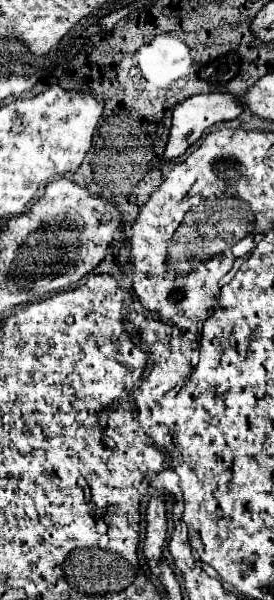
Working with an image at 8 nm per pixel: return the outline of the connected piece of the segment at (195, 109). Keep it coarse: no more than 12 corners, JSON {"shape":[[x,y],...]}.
{"shape":[[197,94],[173,108],[163,160],[181,156],[209,126],[235,120],[231,94]]}

